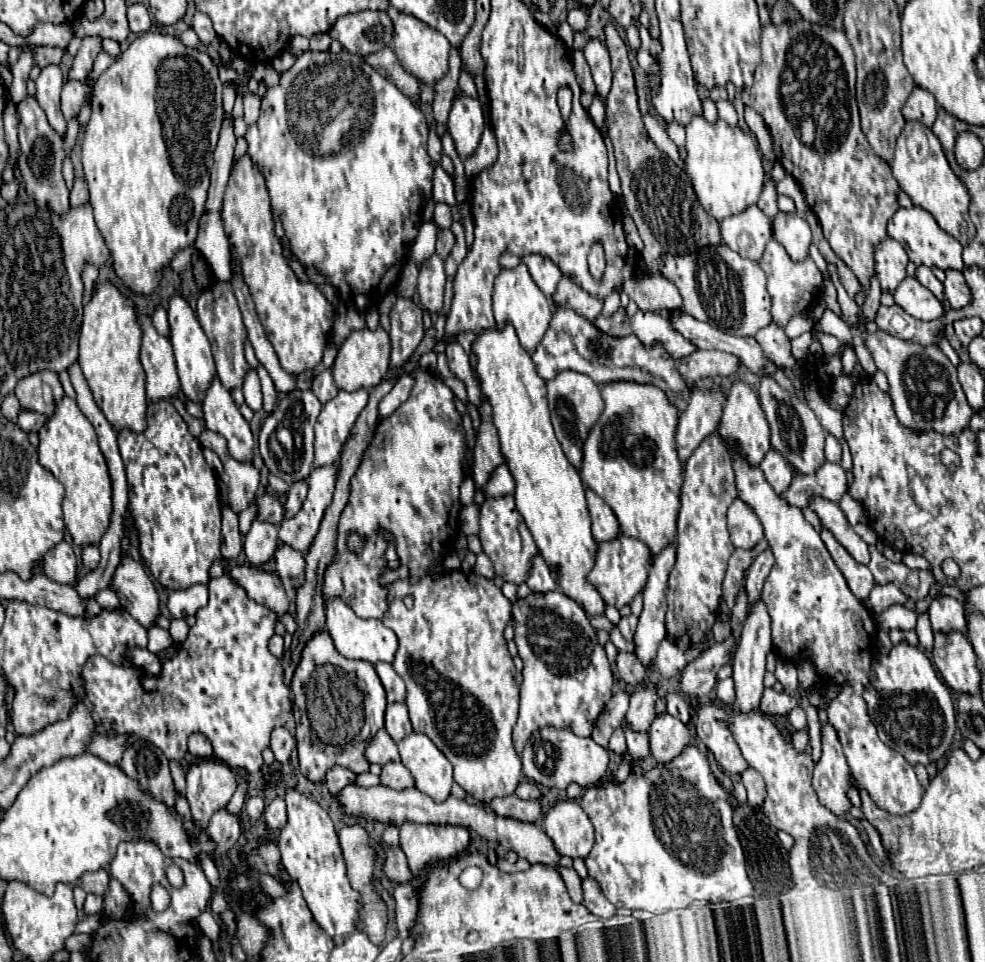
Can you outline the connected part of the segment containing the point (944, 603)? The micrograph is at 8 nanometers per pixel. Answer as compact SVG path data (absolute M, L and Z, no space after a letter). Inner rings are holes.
M950 596L934 598L930 602L928 614L930 614L934 632L962 632L962 634L966 634L966 630L968 630L966 610L956 598L950 598Z

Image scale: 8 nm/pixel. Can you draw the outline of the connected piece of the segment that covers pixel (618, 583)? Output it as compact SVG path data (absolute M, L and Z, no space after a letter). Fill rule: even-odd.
M620 534L610 542L598 542L598 556L588 580L598 588L604 602L616 608L630 604L632 598L646 586L648 578L648 548L634 538Z

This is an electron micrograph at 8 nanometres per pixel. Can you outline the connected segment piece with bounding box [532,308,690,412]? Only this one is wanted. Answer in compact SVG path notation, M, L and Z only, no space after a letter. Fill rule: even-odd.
M558 308L552 316L550 328L546 336L542 338L540 346L532 354L534 366L538 368L538 374L544 380L552 380L556 374L564 370L574 370L590 376L596 384L608 384L616 380L632 380L640 384L654 384L660 386L668 398L678 406L678 410L686 410L690 388L682 380L682 376L676 372L674 360L660 348L644 348L636 336L626 338L612 338L600 332L590 320L582 318L574 310Z

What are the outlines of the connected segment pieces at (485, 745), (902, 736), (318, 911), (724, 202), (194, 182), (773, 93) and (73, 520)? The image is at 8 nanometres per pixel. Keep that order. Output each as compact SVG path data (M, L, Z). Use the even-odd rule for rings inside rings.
M460 570L444 574L436 582L430 576L424 576L416 584L410 584L410 580L396 580L390 586L388 602L390 608L382 622L392 628L400 640L392 666L406 682L406 706L414 732L426 734L436 744L436 748L450 760L454 780L474 800L488 802L496 796L514 794L522 780L520 756L512 746L512 728L518 716L518 686L514 682L516 668L502 636L510 622L512 602L492 580L464 574ZM406 594L414 596L414 604L410 608L402 602Z
M902 642L888 656L878 656L872 662L872 682L864 692L864 700L880 740L900 752L912 766L938 762L950 750L956 732L950 690L940 682L932 662L920 648Z
M286 788L284 800L288 804L288 824L280 830L280 836L278 836L284 870L290 874L294 882L298 882L304 894L304 900L314 920L318 922L318 926L338 946L342 944L342 940L346 940L346 936L350 936L350 932L356 930L358 892L354 892L348 882L346 864L342 860L336 828L328 812L318 802L304 796L302 792L294 788Z
M694 116L686 126L686 154L686 174L692 180L698 202L718 222L758 202L766 173L752 134L742 128L730 128L722 120L710 124L702 116Z
M146 32L138 36L128 50L124 50L110 68L106 68L98 82L94 84L94 98L92 98L92 116L90 122L84 128L84 142L82 142L82 164L84 164L84 176L86 184L90 190L90 204L94 208L94 218L96 224L112 252L112 262L116 274L122 278L122 282L132 288L134 292L150 294L160 278L162 278L162 268L176 256L176 252L188 248L198 234L198 220L204 212L204 202L206 202L206 192L210 184L210 174L208 174L208 162L212 156L212 150L216 148L220 126L222 126L224 110L222 110L222 80L218 76L218 66L212 62L212 58L206 52L200 52L196 48L188 48L180 42L178 36L170 34L160 34L160 32Z
M798 20L798 22L790 22L790 24L780 24L780 26L774 26L774 24L768 24L762 28L762 62L758 64L756 72L754 72L754 84L750 86L750 90L744 90L742 92L742 102L748 104L750 108L754 108L766 122L770 134L774 136L774 150L778 154L778 160L780 164L784 166L786 172L790 172L796 182L800 184L802 192L804 192L804 198L808 202L808 206L814 210L814 214L818 216L820 220L820 226L824 230L824 236L826 240L830 242L832 250L852 268L852 272L858 276L858 280L868 288L870 286L870 278L874 276L874 248L876 244L880 244L882 240L888 238L886 234L886 224L888 220L894 216L894 212L900 208L898 206L898 192L900 192L900 186L898 182L894 180L892 172L890 172L890 166L872 152L866 136L862 134L860 130L860 118L858 118L858 108L856 108L856 96L854 96L854 84L856 84L856 66L854 66L854 50L850 46L850 42L846 40L844 32L842 30L834 30L834 28L826 28L826 26L820 26L820 24L812 24L812 22L806 22L806 20Z
M68 396L58 402L56 412L44 428L46 430L38 432L40 464L50 470L66 488L66 496L62 502L66 530L78 546L98 544L98 540L110 526L112 512L112 480L102 450L98 448L98 436L86 416L80 412L78 404Z

